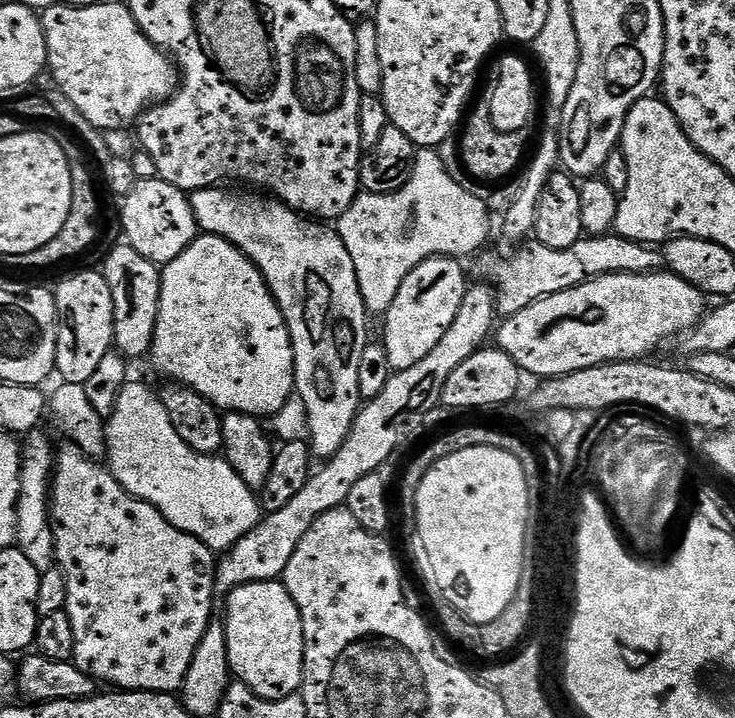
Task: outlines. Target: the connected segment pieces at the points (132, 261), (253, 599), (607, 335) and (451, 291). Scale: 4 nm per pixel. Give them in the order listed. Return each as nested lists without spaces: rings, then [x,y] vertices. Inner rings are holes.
[[[120,242],[117,248],[109,250],[108,257],[104,260],[102,274],[114,298],[112,339],[115,351],[125,358],[147,357],[152,351],[152,339],[158,322],[161,269],[146,258],[142,258],[142,254],[138,254],[138,250],[134,250],[128,243]]]
[[[259,580],[243,584],[227,593],[226,600],[228,620],[225,619],[223,625],[231,675],[263,700],[281,700],[297,695],[304,683],[304,631],[298,606],[294,606],[294,598],[290,598],[283,583],[280,580]]]
[[[669,270],[642,274],[606,274],[582,282],[570,290],[550,294],[521,312],[507,317],[499,325],[498,347],[519,366],[521,373],[539,378],[565,376],[578,370],[597,368],[600,364],[615,364],[621,360],[644,360],[663,340],[671,336],[683,337],[692,331],[706,315],[706,296],[699,289]]]
[[[431,256],[423,260],[410,274],[406,274],[406,282],[398,286],[398,298],[383,313],[384,337],[382,343],[386,350],[386,358],[390,358],[393,372],[410,370],[410,366],[422,362],[438,342],[450,330],[454,318],[458,318],[458,310],[462,306],[464,296],[468,293],[470,279],[464,273],[459,259],[451,256]]]

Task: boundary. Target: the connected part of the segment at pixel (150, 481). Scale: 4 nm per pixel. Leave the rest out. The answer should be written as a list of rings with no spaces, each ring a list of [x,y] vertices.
[[[135,382],[125,384],[118,394],[112,415],[107,417],[106,431],[106,460],[108,458],[107,463],[116,481],[132,496],[153,504],[162,518],[170,522],[170,526],[198,538],[198,542],[206,545],[211,552],[227,552],[243,536],[250,534],[254,526],[260,524],[262,509],[257,493],[236,473],[232,463],[224,459],[223,455],[207,456],[186,446],[182,434],[174,430],[174,422],[170,422],[170,414],[155,387],[147,388]]]

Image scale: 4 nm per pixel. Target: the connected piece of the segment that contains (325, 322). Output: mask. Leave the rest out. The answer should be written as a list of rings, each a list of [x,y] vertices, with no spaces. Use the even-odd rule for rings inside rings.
[[[232,186],[203,188],[191,193],[192,209],[201,233],[209,236],[221,236],[238,250],[242,250],[253,262],[267,282],[272,297],[278,302],[286,318],[286,326],[292,335],[292,345],[296,355],[296,391],[295,395],[306,402],[310,418],[310,447],[317,461],[327,462],[338,454],[340,447],[356,421],[356,414],[362,407],[360,387],[358,386],[358,365],[362,363],[362,350],[370,343],[368,319],[370,313],[358,286],[354,270],[354,261],[350,259],[350,250],[336,233],[335,227],[295,212],[287,204],[268,194],[256,190],[235,192]]]

